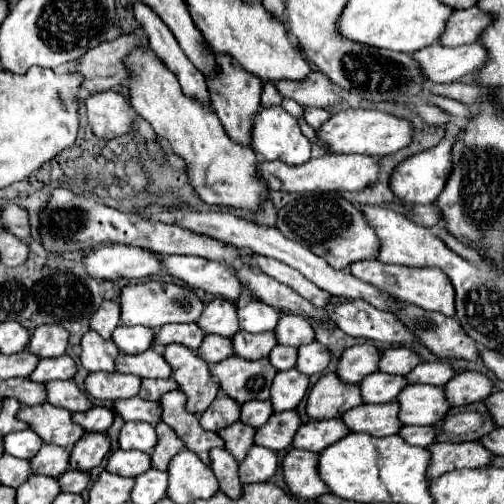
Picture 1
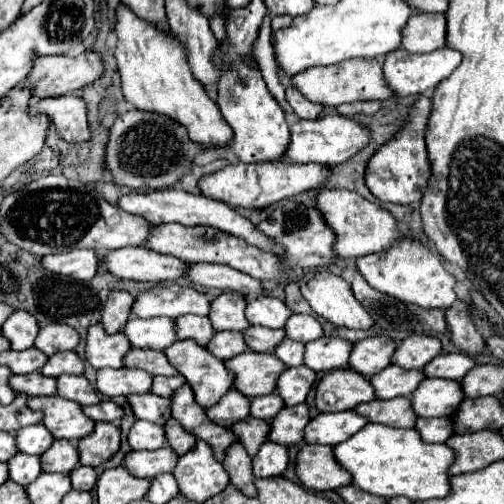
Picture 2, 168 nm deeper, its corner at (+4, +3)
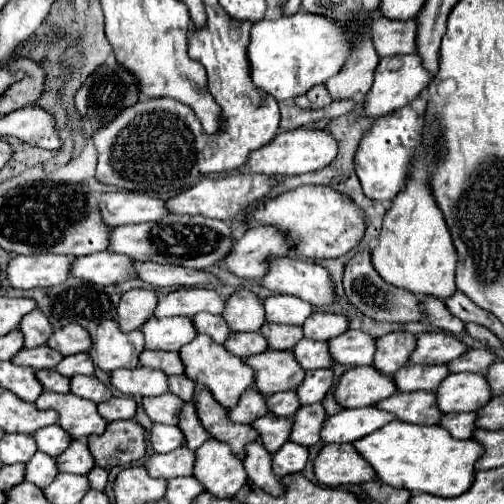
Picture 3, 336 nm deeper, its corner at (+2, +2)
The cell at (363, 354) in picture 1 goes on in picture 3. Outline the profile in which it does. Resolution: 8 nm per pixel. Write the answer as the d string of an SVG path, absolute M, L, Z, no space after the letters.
M391 332L377 340L377 354L373 366L383 374L395 374L409 362L411 352L415 350L417 336L411 332Z

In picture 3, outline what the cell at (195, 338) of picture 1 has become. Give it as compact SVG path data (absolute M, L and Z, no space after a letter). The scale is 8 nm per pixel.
M199 312L199 316L195 316L193 322L195 322L195 328L197 328L199 334L207 334L219 344L223 344L231 334L231 328L223 320L223 316L215 316L215 314L209 314L209 312Z

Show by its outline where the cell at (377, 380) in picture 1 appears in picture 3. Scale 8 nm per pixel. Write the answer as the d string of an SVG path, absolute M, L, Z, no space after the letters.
M407 364L395 372L395 384L399 392L413 392L418 390L435 391L439 384L449 376L449 368L445 364L425 366L425 364Z

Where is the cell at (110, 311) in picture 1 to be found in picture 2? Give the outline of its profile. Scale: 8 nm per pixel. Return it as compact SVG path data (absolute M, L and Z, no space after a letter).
M111 291L109 299L101 311L101 325L105 327L105 333L117 333L123 329L125 321L129 319L129 307L133 303L133 297L125 291Z

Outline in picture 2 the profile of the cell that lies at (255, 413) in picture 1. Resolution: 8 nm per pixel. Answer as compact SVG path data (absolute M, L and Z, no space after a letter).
M277 393L261 395L261 397L251 399L251 417L271 421L281 411L281 407L283 407L283 403L281 403Z

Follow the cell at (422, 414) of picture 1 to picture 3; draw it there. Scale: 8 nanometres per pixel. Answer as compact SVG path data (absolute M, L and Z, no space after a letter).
M449 374L437 388L437 406L441 412L473 412L493 398L485 374Z

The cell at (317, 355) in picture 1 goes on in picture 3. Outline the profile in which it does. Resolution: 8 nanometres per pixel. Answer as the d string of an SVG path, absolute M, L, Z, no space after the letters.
M347 330L345 334L329 340L331 356L337 364L363 366L371 364L375 356L375 338L363 330Z

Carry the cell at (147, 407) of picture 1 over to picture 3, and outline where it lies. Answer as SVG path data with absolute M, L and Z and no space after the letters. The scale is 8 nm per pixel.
M171 392L155 396L155 398L143 398L143 406L145 406L149 418L159 424L177 424L183 404L185 402L179 400Z

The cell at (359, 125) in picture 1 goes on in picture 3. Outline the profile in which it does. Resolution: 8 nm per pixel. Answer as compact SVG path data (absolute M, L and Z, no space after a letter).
M287 130L279 132L269 144L253 150L245 162L247 172L265 174L265 176L293 176L293 174L305 174L315 172L323 166L327 166L337 156L337 142L327 130Z

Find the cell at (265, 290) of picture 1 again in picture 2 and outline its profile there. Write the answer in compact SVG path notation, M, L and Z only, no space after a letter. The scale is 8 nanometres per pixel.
M195 263L189 267L189 277L197 285L215 287L215 289L229 289L245 295L247 299L257 299L265 295L265 287L261 281L249 277L247 273L241 273L227 265L209 265L209 263Z

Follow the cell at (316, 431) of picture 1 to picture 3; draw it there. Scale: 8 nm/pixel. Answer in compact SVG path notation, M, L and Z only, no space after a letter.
M377 406L367 408L351 408L341 410L331 416L321 430L321 440L327 442L355 442L365 438L367 434L383 428L385 424L393 422L395 416L391 412L379 410Z

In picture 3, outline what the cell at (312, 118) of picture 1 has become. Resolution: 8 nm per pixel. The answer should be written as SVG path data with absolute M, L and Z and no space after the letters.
M325 84L311 88L303 96L299 96L299 100L295 100L295 104L301 106L301 108L325 108L331 102L333 102L333 98L331 98L331 94L329 94Z

